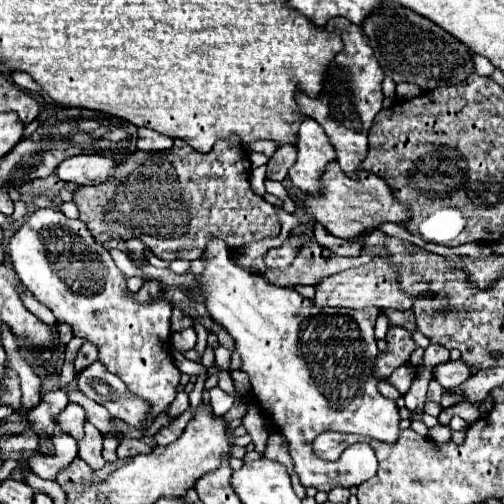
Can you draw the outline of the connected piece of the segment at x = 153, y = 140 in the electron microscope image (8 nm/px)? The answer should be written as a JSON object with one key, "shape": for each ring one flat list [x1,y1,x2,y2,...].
{"shape":[[146,127,138,129,138,149,140,151,166,151,172,147,172,139,166,135,160,135,156,131,150,131]]}

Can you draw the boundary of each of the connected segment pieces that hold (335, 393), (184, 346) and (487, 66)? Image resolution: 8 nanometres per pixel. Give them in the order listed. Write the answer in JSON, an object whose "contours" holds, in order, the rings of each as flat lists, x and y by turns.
{"contours":[[[212,239,204,251,208,265,200,279,198,293,206,297,206,307,216,323,220,323,236,341,236,351,242,355,242,371,250,375,252,393,258,399,260,409,272,417,276,427,282,429,290,443,290,455,294,459,296,473,304,487,316,487,318,491,332,491,336,487,358,487,362,481,370,479,376,469,366,463,340,463,322,461,312,451,312,441,322,431,340,431,370,435,384,443,394,443,400,437,400,415,394,401,382,397,376,389,378,381,372,377,372,363,378,355,374,321,378,309,338,309,328,307,328,313,320,311,312,301,304,299,294,289,282,289,266,283,260,275,254,275,234,263,226,243,222,239]],[[192,327,182,329,178,333,172,333,172,347,176,351,180,351,180,353,188,351,188,349,194,349,194,345,196,345,196,333]],[[474,55,474,65,476,65,476,73,482,77,490,77,494,73,494,65,486,57]]]}

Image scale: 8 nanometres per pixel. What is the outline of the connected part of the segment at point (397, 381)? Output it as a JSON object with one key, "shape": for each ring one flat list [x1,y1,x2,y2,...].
{"shape":[[406,363,406,365,398,367,398,369,388,377,388,383,392,383,392,385,400,391,400,395,406,395,408,389,410,389,410,385,412,385,412,381,414,381,414,375,416,375,416,369]]}

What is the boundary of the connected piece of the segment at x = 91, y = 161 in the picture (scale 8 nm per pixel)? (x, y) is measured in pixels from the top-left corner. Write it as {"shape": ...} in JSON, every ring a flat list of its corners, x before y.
{"shape":[[76,155,62,161,56,169,56,175,74,185,98,185,104,179,114,175,116,163,110,157,102,155]]}

